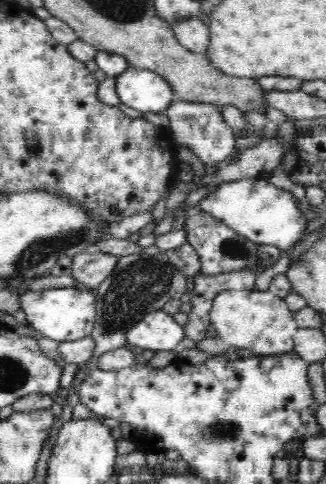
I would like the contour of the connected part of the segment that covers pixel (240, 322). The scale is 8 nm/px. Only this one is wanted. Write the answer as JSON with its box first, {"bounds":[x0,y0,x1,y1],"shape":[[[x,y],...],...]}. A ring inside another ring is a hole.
{"bounds":[210,289,299,355],"shape":[[[257,289],[230,290],[222,292],[210,312],[213,326],[224,343],[241,353],[257,355],[282,355],[293,351],[294,336],[299,330],[293,312],[284,299],[277,298],[271,291]]]}

